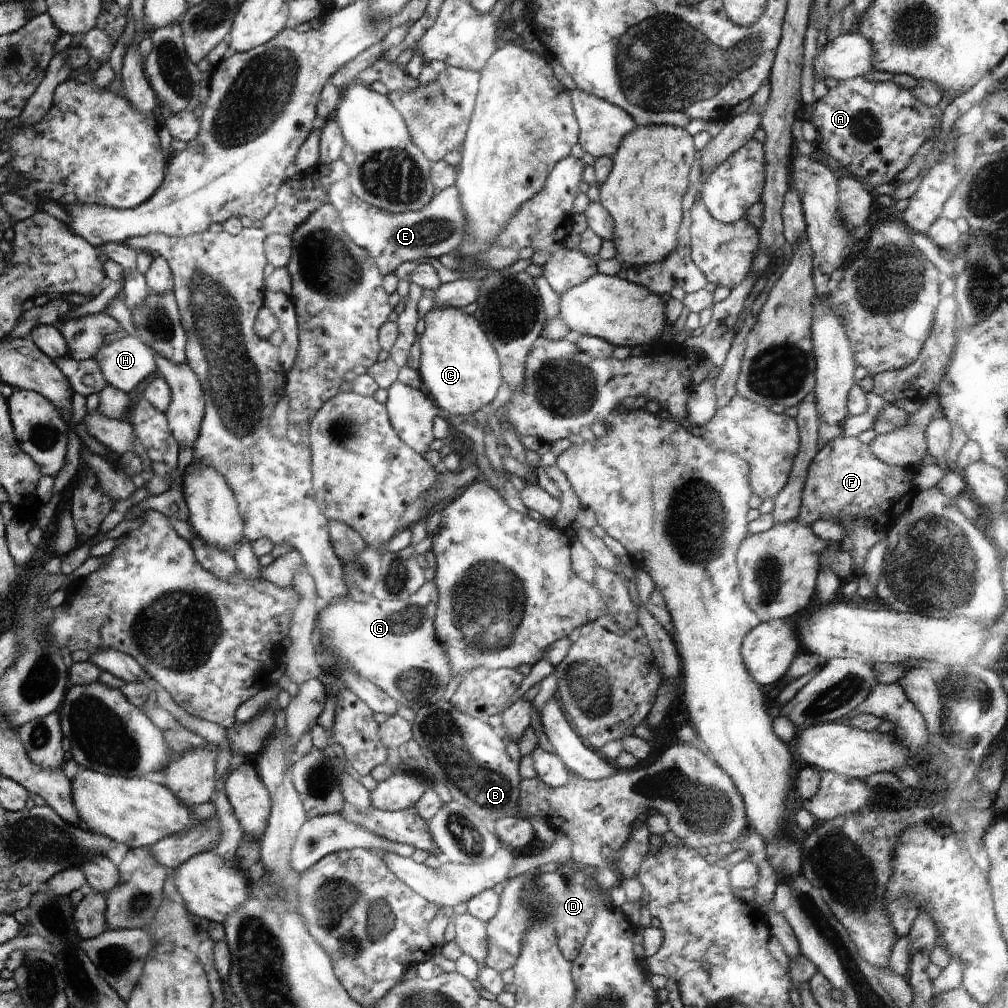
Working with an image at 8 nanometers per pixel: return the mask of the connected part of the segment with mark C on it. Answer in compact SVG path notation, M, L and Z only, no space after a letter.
M434 308L425 316L426 328L421 334L420 367L418 372L426 392L433 399L434 404L442 411L446 418L451 416L468 416L489 406L498 394L503 381L500 375L499 359L490 344L488 337L476 322L472 314L466 314L462 308Z

